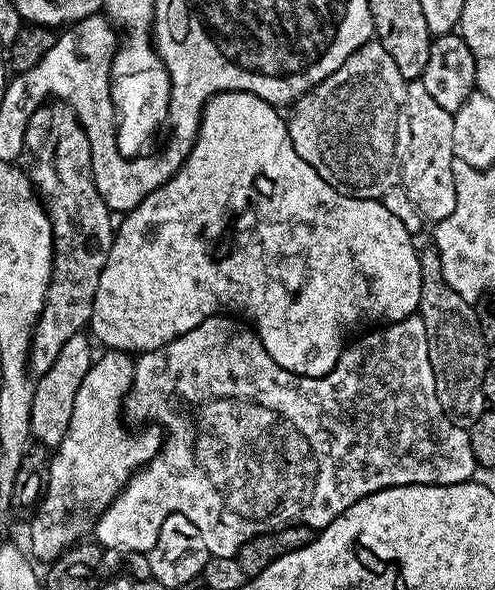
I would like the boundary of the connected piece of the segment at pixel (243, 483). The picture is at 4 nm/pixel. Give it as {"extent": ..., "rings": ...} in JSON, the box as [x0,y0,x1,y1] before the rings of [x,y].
{"extent":[95,313,475,557],"rings":[[[225,313],[212,315],[175,341],[163,345],[154,351],[138,354],[133,368],[133,388],[129,390],[126,410],[136,415],[141,421],[152,421],[163,428],[161,454],[156,455],[134,474],[125,488],[114,497],[111,506],[106,507],[95,519],[95,539],[102,548],[123,549],[124,551],[148,551],[159,537],[159,529],[171,513],[179,513],[203,533],[203,542],[212,557],[234,557],[247,542],[268,531],[299,523],[302,527],[320,529],[326,527],[335,517],[339,517],[355,501],[367,497],[376,491],[388,487],[446,487],[452,483],[467,483],[474,478],[475,464],[471,453],[471,441],[466,428],[457,427],[446,417],[435,397],[435,373],[431,369],[429,350],[427,349],[427,325],[423,325],[420,314],[407,317],[398,323],[378,326],[370,330],[362,339],[354,338],[341,352],[339,361],[331,373],[319,377],[296,375],[293,371],[283,369],[267,353],[261,344],[261,338],[252,326],[238,321]]]}

